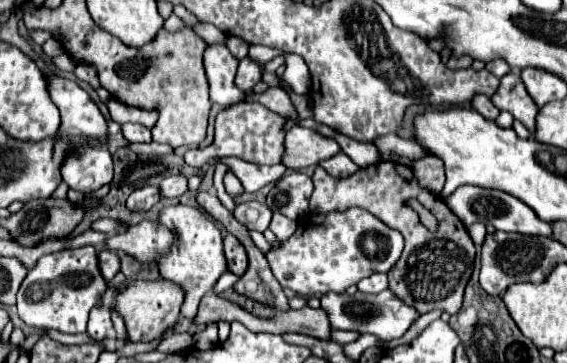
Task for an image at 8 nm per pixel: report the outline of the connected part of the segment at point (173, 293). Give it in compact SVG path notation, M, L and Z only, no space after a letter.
M134 281L130 287L118 293L114 309L122 315L126 325L128 341L152 341L164 333L164 329L172 327L180 317L180 305L182 305L184 293L182 289L172 281Z

